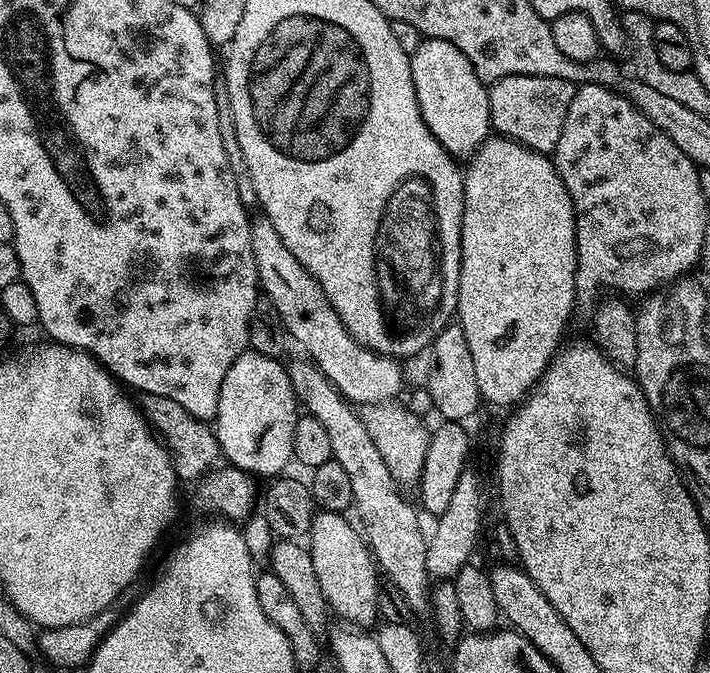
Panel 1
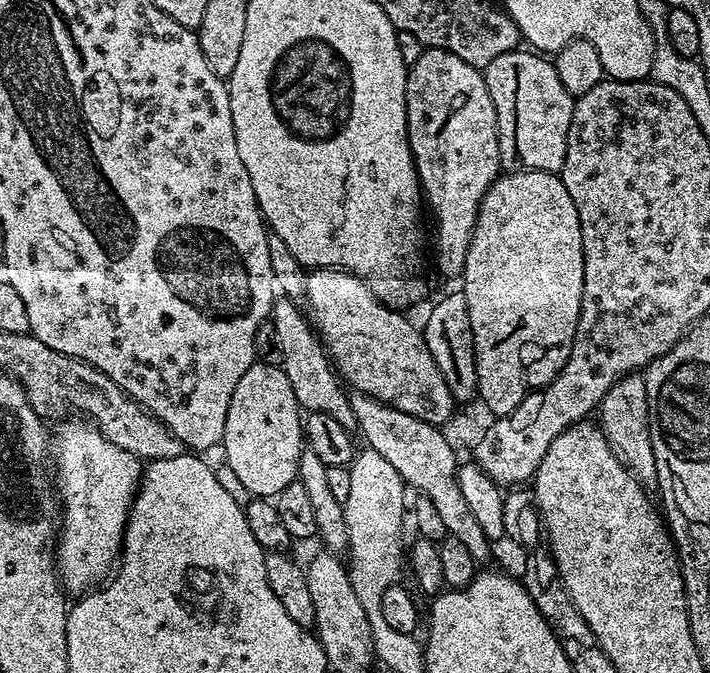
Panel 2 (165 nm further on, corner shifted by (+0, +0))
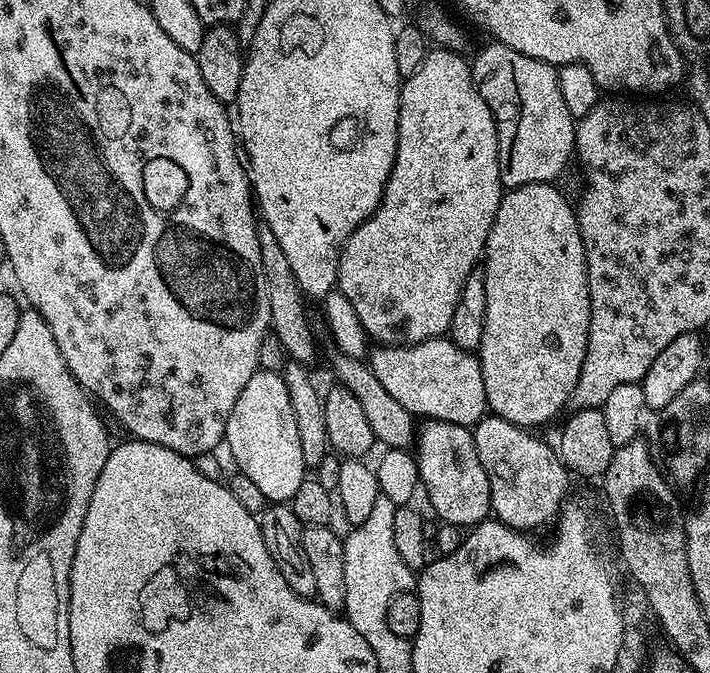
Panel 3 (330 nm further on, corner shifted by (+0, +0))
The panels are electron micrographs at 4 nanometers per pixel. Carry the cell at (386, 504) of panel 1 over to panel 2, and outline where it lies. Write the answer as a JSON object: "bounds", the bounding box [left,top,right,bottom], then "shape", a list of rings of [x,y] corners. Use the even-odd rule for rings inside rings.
{"bounds":[270,294,356,430],"shape":[[[280,294],[273,299],[270,317],[274,326],[274,342],[282,354],[282,367],[290,386],[294,386],[294,398],[305,413],[321,412],[330,414],[330,418],[342,422],[342,426],[352,430],[356,428],[354,410],[348,401],[348,392],[337,371],[328,359],[328,353],[316,335],[301,305],[295,300]]]}

